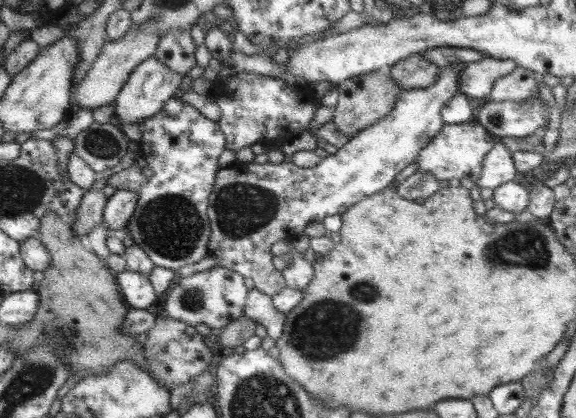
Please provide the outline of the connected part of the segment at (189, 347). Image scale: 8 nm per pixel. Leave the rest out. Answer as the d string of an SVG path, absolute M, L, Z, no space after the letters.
M160 316L147 332L147 336L148 340L144 343L144 353L150 363L150 373L156 382L166 390L186 384L200 373L208 370L212 360L212 352L206 346L204 336L194 326L175 318Z

